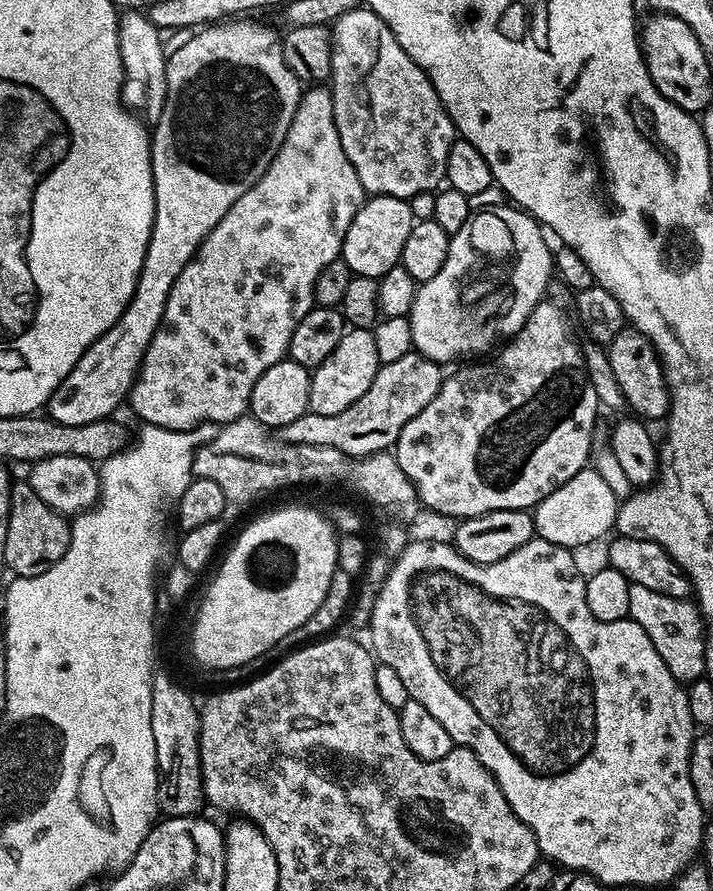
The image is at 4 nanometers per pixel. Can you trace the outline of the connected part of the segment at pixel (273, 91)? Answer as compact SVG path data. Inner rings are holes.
M232 18L227 22L216 22L211 26L201 27L199 31L192 34L197 34L197 36L190 37L181 48L171 49L170 55L167 57L165 105L162 106L161 116L154 121L154 127L150 132L152 185L156 188L156 217L152 227L152 237L146 250L146 258L142 262L142 270L138 274L138 282L136 283L134 294L130 298L126 310L118 318L118 322L114 322L114 326L110 326L110 330L103 332L85 350L82 358L78 358L78 362L70 370L70 374L66 374L66 378L52 391L52 396L46 405L46 412L53 420L62 422L66 426L82 426L86 422L106 420L114 414L112 412L119 406L120 402L123 399L124 401L127 399L132 383L136 378L136 373L139 371L141 359L148 349L150 341L153 340L158 326L164 322L164 311L166 310L168 295L178 278L178 274L182 274L182 270L192 260L192 256L198 251L200 244L210 234L210 230L214 230L214 226L218 226L218 222L226 214L226 210L230 210L230 206L234 206L234 202L238 202L238 198L242 198L242 194L246 194L246 190L250 190L250 186L254 186L258 182L258 178L262 178L262 174L270 166L270 162L274 159L276 152L286 138L286 130L294 118L294 110L298 106L302 95L302 82L293 74L290 66L286 66L284 55L280 49L281 37L278 35L278 32L276 36L274 29L267 28L266 25L259 24L256 20L248 19L252 18Z

